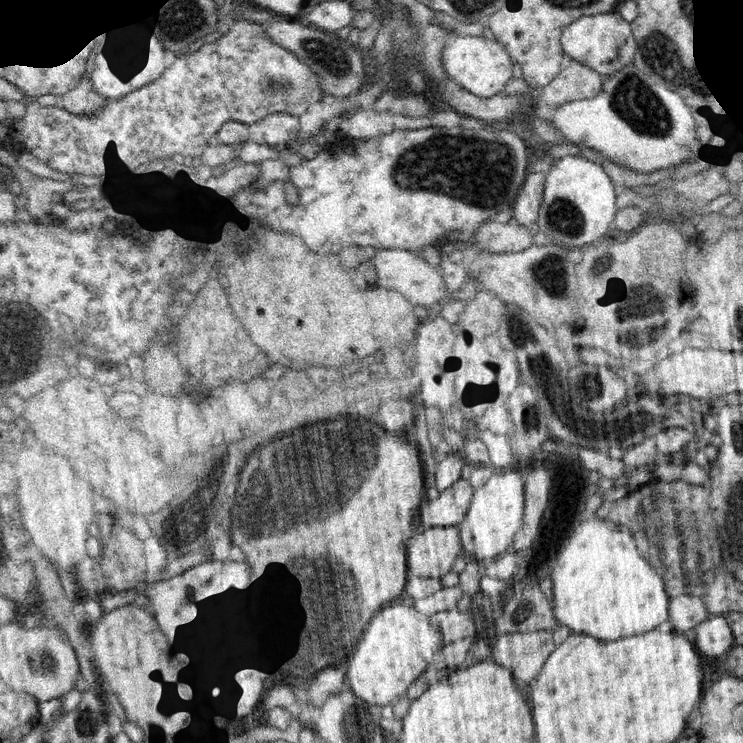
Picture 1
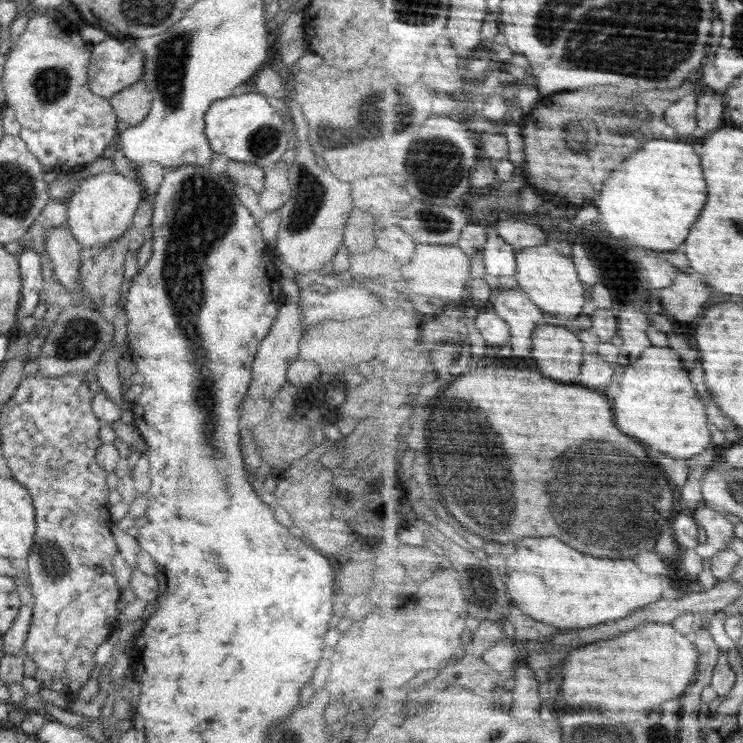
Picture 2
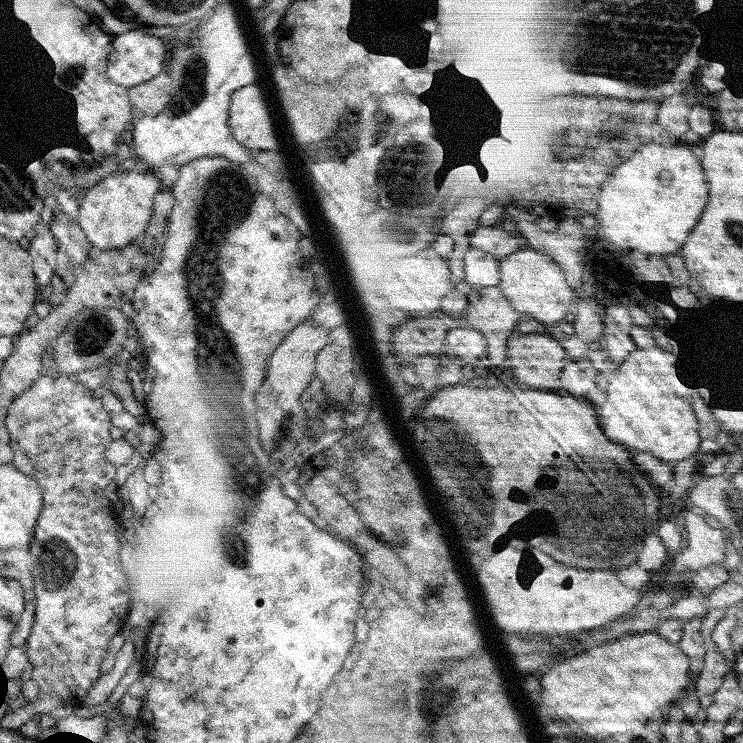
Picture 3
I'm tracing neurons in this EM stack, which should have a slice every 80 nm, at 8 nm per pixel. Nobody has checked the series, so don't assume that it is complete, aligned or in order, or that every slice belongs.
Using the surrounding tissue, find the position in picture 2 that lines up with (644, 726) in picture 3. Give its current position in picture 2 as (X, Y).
(665, 718)

